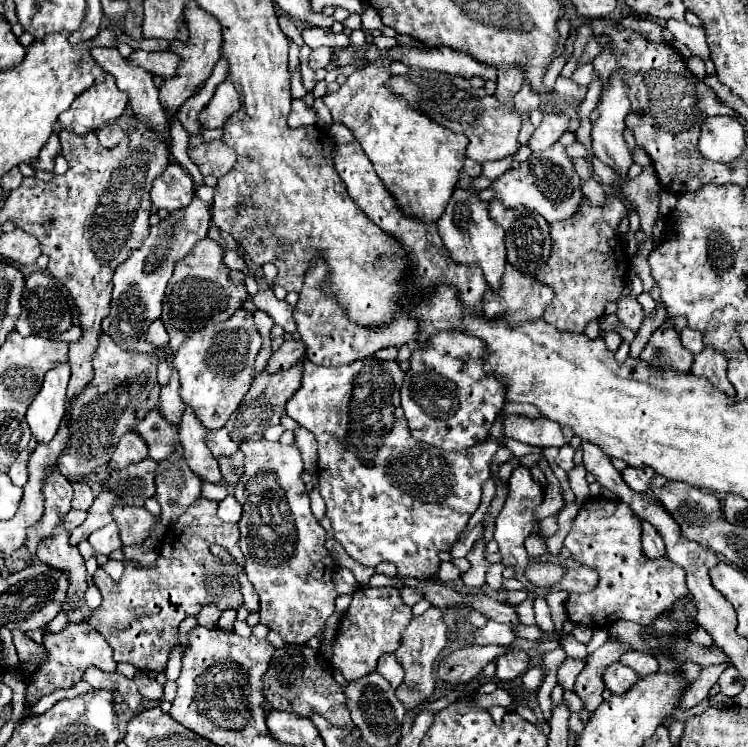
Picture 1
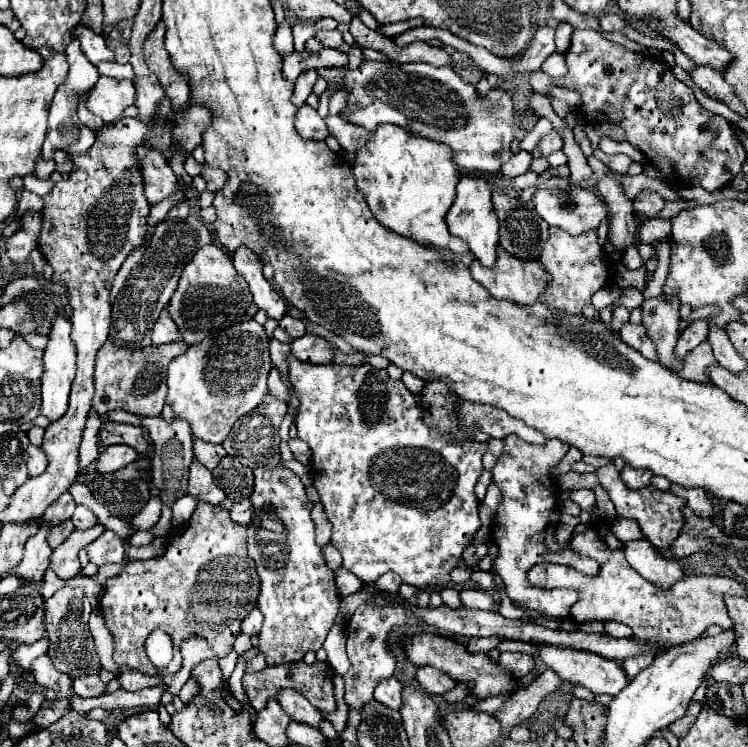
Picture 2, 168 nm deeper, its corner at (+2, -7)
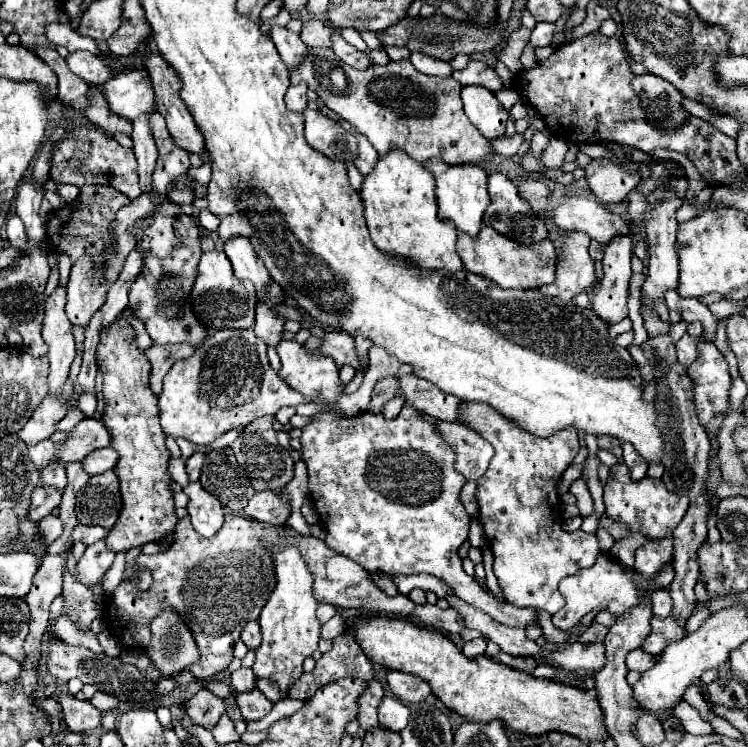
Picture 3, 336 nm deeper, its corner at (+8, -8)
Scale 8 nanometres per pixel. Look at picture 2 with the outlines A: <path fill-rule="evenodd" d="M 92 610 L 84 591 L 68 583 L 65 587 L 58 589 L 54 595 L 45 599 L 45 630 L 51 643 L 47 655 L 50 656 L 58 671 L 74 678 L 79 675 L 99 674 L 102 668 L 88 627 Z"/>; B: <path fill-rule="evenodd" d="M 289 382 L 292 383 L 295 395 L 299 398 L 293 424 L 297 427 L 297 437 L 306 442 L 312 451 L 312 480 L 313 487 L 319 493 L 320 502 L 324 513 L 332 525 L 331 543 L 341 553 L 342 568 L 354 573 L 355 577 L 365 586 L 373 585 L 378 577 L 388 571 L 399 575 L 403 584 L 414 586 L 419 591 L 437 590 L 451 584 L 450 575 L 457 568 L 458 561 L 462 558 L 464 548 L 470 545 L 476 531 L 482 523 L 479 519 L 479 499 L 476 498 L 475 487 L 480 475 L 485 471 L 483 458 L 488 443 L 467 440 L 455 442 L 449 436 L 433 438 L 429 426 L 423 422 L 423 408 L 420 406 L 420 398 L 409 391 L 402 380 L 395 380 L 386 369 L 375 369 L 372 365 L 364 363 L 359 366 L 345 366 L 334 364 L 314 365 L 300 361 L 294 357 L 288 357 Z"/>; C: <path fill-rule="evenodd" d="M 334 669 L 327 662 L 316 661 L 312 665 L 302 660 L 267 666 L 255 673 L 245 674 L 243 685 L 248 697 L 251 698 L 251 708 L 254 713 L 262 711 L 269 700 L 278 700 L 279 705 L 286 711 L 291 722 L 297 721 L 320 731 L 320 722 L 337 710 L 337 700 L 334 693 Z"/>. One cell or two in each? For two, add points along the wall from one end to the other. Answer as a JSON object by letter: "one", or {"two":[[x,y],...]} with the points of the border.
{"A":"one","B":"one","C":{"two":[[275,699],[275,694],[282,688],[294,688],[325,715]]}}

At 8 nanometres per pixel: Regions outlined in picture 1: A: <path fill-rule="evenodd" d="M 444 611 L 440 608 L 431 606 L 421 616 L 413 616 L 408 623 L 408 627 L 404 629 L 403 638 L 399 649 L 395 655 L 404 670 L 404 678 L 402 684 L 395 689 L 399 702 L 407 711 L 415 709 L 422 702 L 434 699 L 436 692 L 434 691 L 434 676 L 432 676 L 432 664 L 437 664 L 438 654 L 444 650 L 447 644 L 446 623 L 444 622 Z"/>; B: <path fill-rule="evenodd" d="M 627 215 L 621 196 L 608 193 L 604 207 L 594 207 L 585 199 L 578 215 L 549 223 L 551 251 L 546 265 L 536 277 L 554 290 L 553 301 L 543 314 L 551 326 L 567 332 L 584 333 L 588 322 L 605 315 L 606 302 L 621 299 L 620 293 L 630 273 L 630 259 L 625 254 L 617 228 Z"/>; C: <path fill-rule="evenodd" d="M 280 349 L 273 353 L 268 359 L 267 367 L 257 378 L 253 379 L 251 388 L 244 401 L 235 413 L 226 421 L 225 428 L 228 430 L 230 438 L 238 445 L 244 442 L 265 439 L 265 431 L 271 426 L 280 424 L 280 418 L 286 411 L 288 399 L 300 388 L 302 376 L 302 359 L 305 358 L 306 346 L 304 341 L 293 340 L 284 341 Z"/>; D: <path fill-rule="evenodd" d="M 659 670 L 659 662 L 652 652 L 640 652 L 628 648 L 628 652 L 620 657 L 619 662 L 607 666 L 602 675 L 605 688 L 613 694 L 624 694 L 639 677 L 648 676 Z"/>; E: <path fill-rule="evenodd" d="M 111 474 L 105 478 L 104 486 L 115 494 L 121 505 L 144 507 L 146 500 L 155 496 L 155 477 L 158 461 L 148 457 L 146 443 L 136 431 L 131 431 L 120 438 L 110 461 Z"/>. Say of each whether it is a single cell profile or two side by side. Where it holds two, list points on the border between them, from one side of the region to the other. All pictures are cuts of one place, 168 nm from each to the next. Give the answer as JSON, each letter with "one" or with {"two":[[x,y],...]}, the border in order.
{"A":"one","B":"one","C":{"two":[[301,361],[273,373],[270,373],[266,368]]},"D":{"two":[[619,660],[633,669],[639,676]]},"E":{"two":[[147,457],[145,456],[139,461],[124,467],[112,469]]}}

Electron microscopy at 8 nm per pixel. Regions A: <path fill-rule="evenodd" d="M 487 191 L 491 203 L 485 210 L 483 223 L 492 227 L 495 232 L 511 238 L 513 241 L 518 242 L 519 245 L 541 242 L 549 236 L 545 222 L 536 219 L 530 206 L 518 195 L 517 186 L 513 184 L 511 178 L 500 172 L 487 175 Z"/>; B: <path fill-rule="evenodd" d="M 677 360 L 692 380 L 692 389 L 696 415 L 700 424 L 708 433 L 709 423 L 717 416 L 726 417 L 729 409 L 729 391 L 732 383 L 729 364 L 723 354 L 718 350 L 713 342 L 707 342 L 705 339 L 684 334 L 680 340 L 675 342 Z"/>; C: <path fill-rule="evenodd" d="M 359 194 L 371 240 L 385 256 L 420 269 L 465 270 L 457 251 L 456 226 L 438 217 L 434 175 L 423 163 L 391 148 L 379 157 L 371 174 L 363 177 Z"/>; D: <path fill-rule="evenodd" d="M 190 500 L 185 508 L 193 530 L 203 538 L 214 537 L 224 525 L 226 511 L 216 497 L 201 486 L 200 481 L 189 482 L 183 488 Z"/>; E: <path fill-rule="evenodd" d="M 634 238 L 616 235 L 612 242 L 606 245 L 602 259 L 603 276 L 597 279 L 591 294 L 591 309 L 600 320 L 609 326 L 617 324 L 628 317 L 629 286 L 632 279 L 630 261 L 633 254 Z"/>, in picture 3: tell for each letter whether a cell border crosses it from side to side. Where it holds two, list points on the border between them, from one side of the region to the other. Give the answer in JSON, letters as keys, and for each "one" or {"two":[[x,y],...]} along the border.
{"A":"one","B":{"two":[[701,339],[698,342],[696,356],[687,368]]},"C":"one","D":"one","E":"one"}

